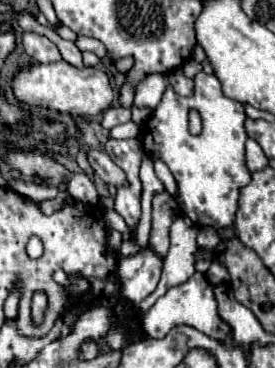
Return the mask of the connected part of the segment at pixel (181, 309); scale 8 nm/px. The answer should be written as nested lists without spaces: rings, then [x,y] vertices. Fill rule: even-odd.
[[[195,272],[185,284],[179,284],[171,288],[165,296],[161,296],[155,306],[143,314],[143,332],[147,338],[163,338],[163,334],[169,334],[171,328],[175,326],[191,326],[197,328],[199,332],[217,338],[217,340],[229,340],[229,326],[217,316],[217,302],[213,296],[213,288],[205,274]]]

